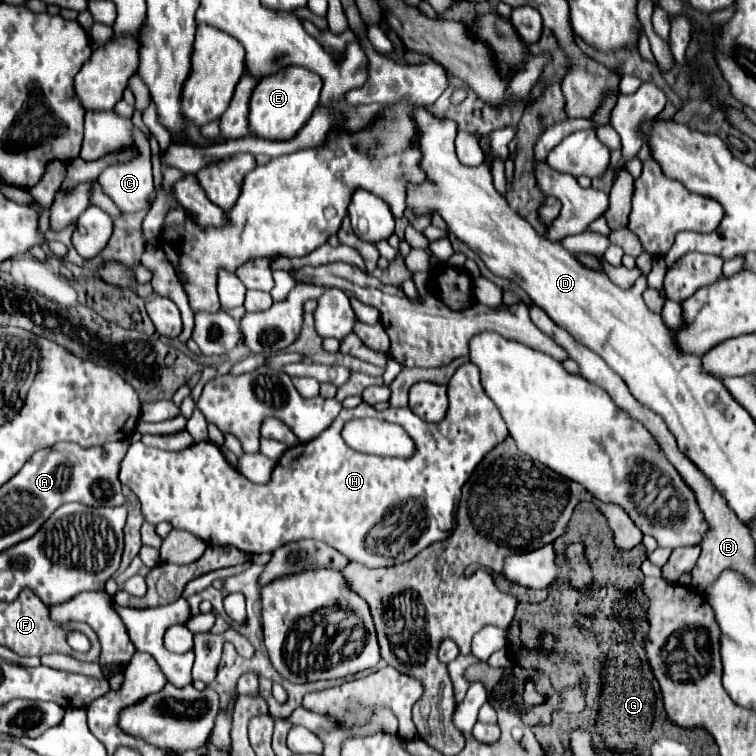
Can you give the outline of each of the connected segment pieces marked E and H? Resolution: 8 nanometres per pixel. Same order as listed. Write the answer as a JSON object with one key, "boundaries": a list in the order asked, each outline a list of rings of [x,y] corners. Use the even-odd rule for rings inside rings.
{"boundaries":[[[[287,67],[285,71],[263,77],[255,85],[253,97],[249,101],[249,133],[273,141],[295,137],[295,133],[307,123],[307,119],[315,111],[321,87],[323,87],[321,77],[303,67]]],[[[465,363],[455,371],[447,391],[449,409],[439,423],[419,419],[409,407],[389,407],[385,411],[375,411],[367,403],[361,403],[355,409],[341,409],[337,419],[317,439],[287,449],[277,461],[271,479],[263,485],[249,481],[225,459],[219,445],[211,441],[193,443],[183,451],[161,451],[147,447],[141,441],[131,443],[121,463],[121,483],[139,497],[147,523],[157,525],[167,521],[173,525],[173,529],[187,529],[209,545],[233,545],[255,555],[271,553],[289,541],[317,539],[337,549],[349,561],[357,561],[365,567],[389,567],[405,563],[431,543],[443,541],[453,533],[455,503],[457,497],[461,497],[461,487],[471,477],[475,465],[483,461],[485,453],[489,453],[489,449],[497,447],[509,435],[499,409],[481,387],[479,369],[473,363]],[[371,415],[385,415],[385,421],[393,421],[407,429],[419,447],[419,453],[415,453],[411,459],[397,459],[365,455],[349,449],[341,439],[343,423],[355,417]]]]}

